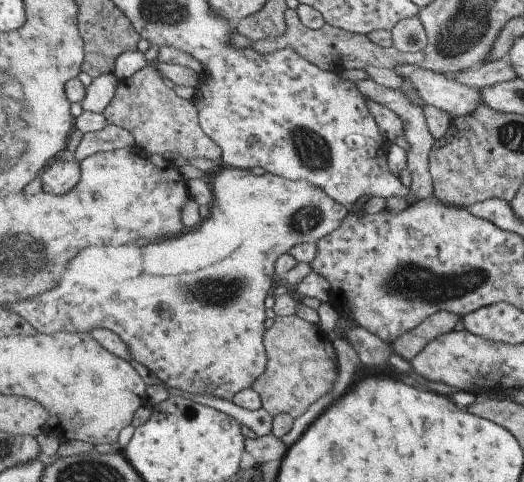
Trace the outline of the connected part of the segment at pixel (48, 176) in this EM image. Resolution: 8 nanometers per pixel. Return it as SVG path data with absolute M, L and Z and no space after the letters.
M57 160L44 171L42 180L47 193L63 195L81 181L81 165L77 160Z

